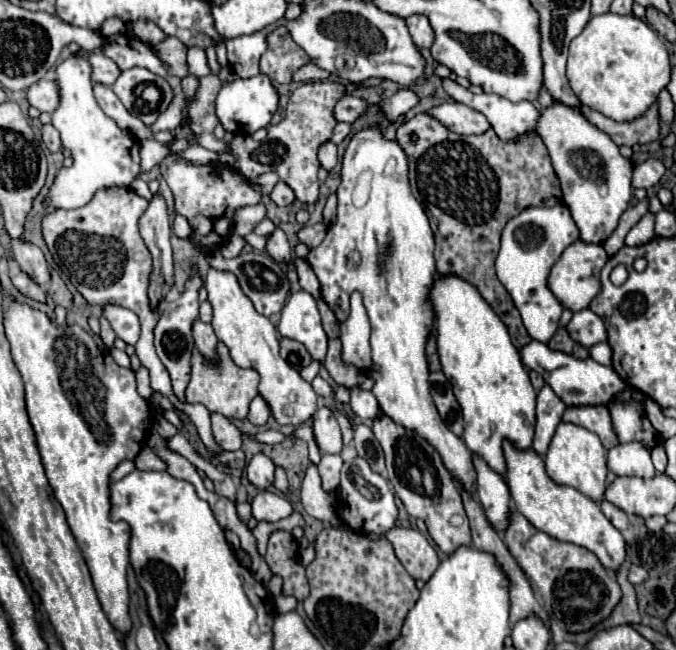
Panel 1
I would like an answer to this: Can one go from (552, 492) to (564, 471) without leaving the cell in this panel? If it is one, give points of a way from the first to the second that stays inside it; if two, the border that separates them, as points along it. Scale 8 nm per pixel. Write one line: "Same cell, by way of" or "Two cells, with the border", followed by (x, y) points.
Two cells, with the border (543, 456), (547, 474), (552, 481), (555, 481), (558, 485), (574, 487), (580, 493), (599, 502)

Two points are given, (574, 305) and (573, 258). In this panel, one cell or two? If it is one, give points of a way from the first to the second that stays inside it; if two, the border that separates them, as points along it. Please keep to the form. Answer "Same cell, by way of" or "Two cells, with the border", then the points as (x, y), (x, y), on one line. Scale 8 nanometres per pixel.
Same cell, by way of (576, 292)

